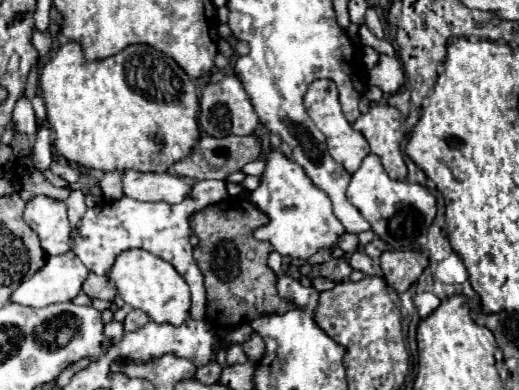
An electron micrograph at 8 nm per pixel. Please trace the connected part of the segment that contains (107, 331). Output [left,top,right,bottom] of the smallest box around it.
[104,322,124,342]

